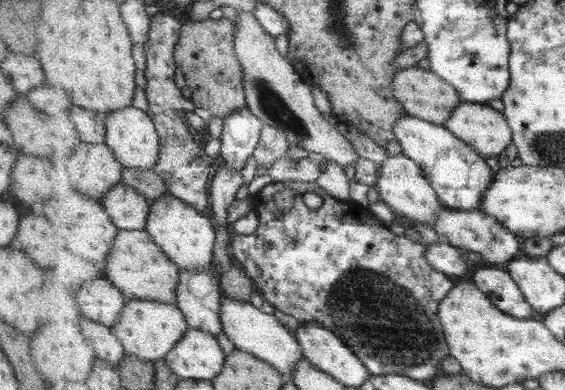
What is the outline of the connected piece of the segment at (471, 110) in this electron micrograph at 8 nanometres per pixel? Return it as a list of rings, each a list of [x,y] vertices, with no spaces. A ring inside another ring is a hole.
[[[462,103],[444,125],[485,159],[504,155],[513,144],[513,130],[505,114],[490,104]]]

